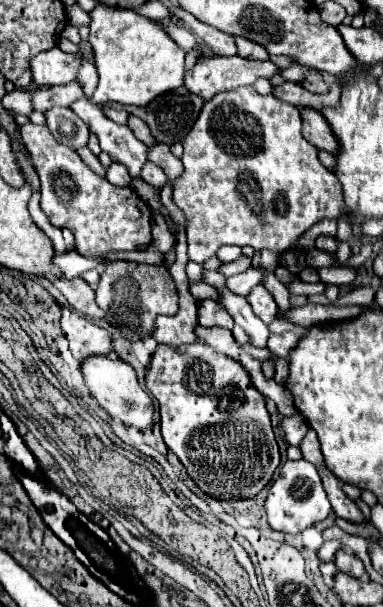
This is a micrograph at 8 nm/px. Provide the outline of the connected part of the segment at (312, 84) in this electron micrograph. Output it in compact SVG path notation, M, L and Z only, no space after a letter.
M316 70L308 72L308 76L306 76L306 82L304 82L302 86L304 86L306 90L314 92L314 94L326 94L326 92L328 92L328 84L324 82L322 74L320 74L320 72L316 72Z

